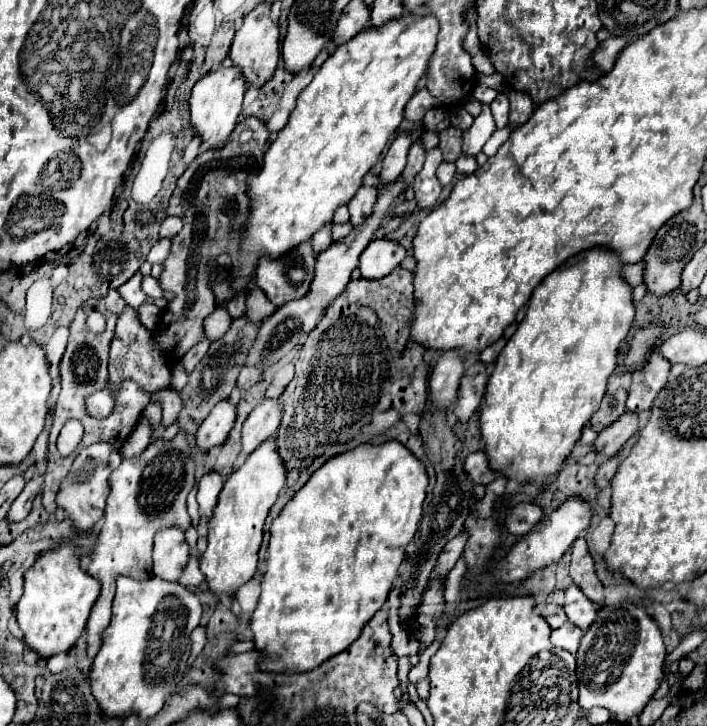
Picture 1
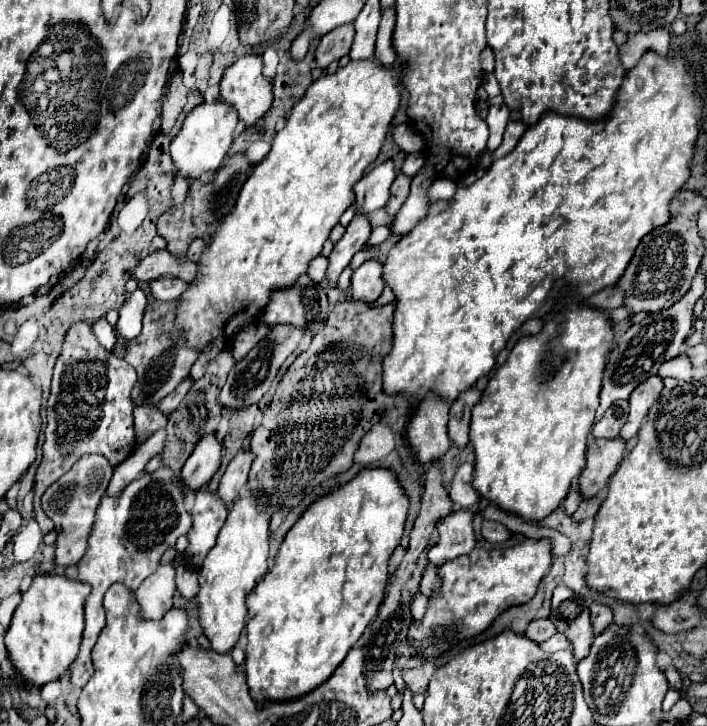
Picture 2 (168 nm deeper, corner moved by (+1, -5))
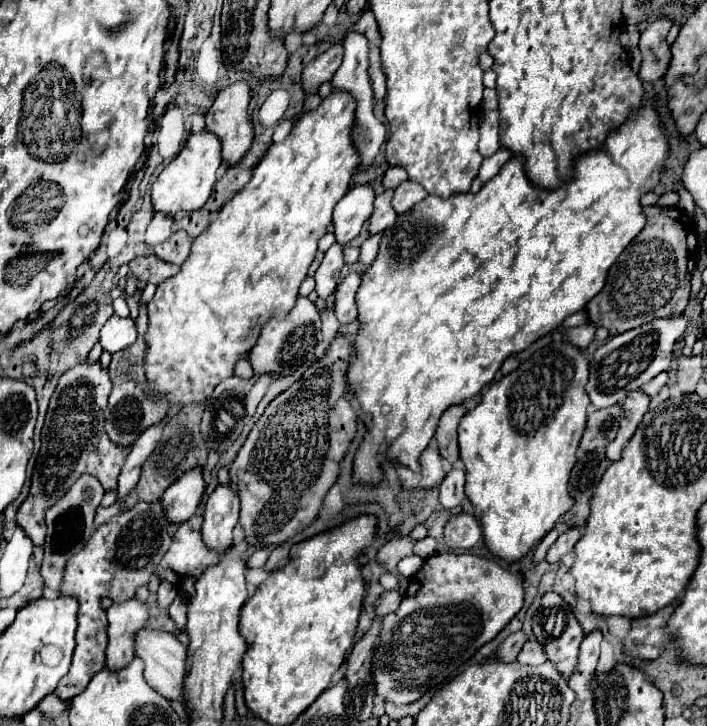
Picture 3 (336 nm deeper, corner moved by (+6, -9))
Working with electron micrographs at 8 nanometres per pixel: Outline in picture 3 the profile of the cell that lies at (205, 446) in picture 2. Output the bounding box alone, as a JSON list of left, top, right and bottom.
[161,468,205,524]

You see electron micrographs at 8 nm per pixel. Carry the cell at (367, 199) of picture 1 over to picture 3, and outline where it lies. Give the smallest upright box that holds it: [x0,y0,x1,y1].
[315,244,345,298]

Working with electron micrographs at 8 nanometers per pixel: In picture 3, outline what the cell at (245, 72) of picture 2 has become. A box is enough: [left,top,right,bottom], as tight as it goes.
[205,82,253,166]

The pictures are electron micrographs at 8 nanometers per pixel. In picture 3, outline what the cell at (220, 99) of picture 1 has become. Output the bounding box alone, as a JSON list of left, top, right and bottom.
[151,130,221,218]

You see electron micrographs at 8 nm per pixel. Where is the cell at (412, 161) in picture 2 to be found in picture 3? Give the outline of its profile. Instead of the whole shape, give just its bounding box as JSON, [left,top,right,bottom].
[383,168,407,188]

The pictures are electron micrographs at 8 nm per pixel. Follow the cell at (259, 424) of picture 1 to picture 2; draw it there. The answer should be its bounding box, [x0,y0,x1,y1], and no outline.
[218,448,254,506]

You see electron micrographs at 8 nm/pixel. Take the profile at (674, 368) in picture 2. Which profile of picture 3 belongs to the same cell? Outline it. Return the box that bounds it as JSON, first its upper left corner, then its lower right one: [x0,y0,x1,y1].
[641,372,669,396]

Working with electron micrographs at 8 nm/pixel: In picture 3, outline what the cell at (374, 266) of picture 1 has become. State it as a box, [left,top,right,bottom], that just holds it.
[335,274,361,324]

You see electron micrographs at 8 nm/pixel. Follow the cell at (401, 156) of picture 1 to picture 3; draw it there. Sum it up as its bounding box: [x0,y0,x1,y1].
[333,184,375,246]

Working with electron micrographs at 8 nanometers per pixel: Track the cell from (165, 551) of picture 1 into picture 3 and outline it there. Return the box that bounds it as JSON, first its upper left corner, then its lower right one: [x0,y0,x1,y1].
[105,598,149,670]

